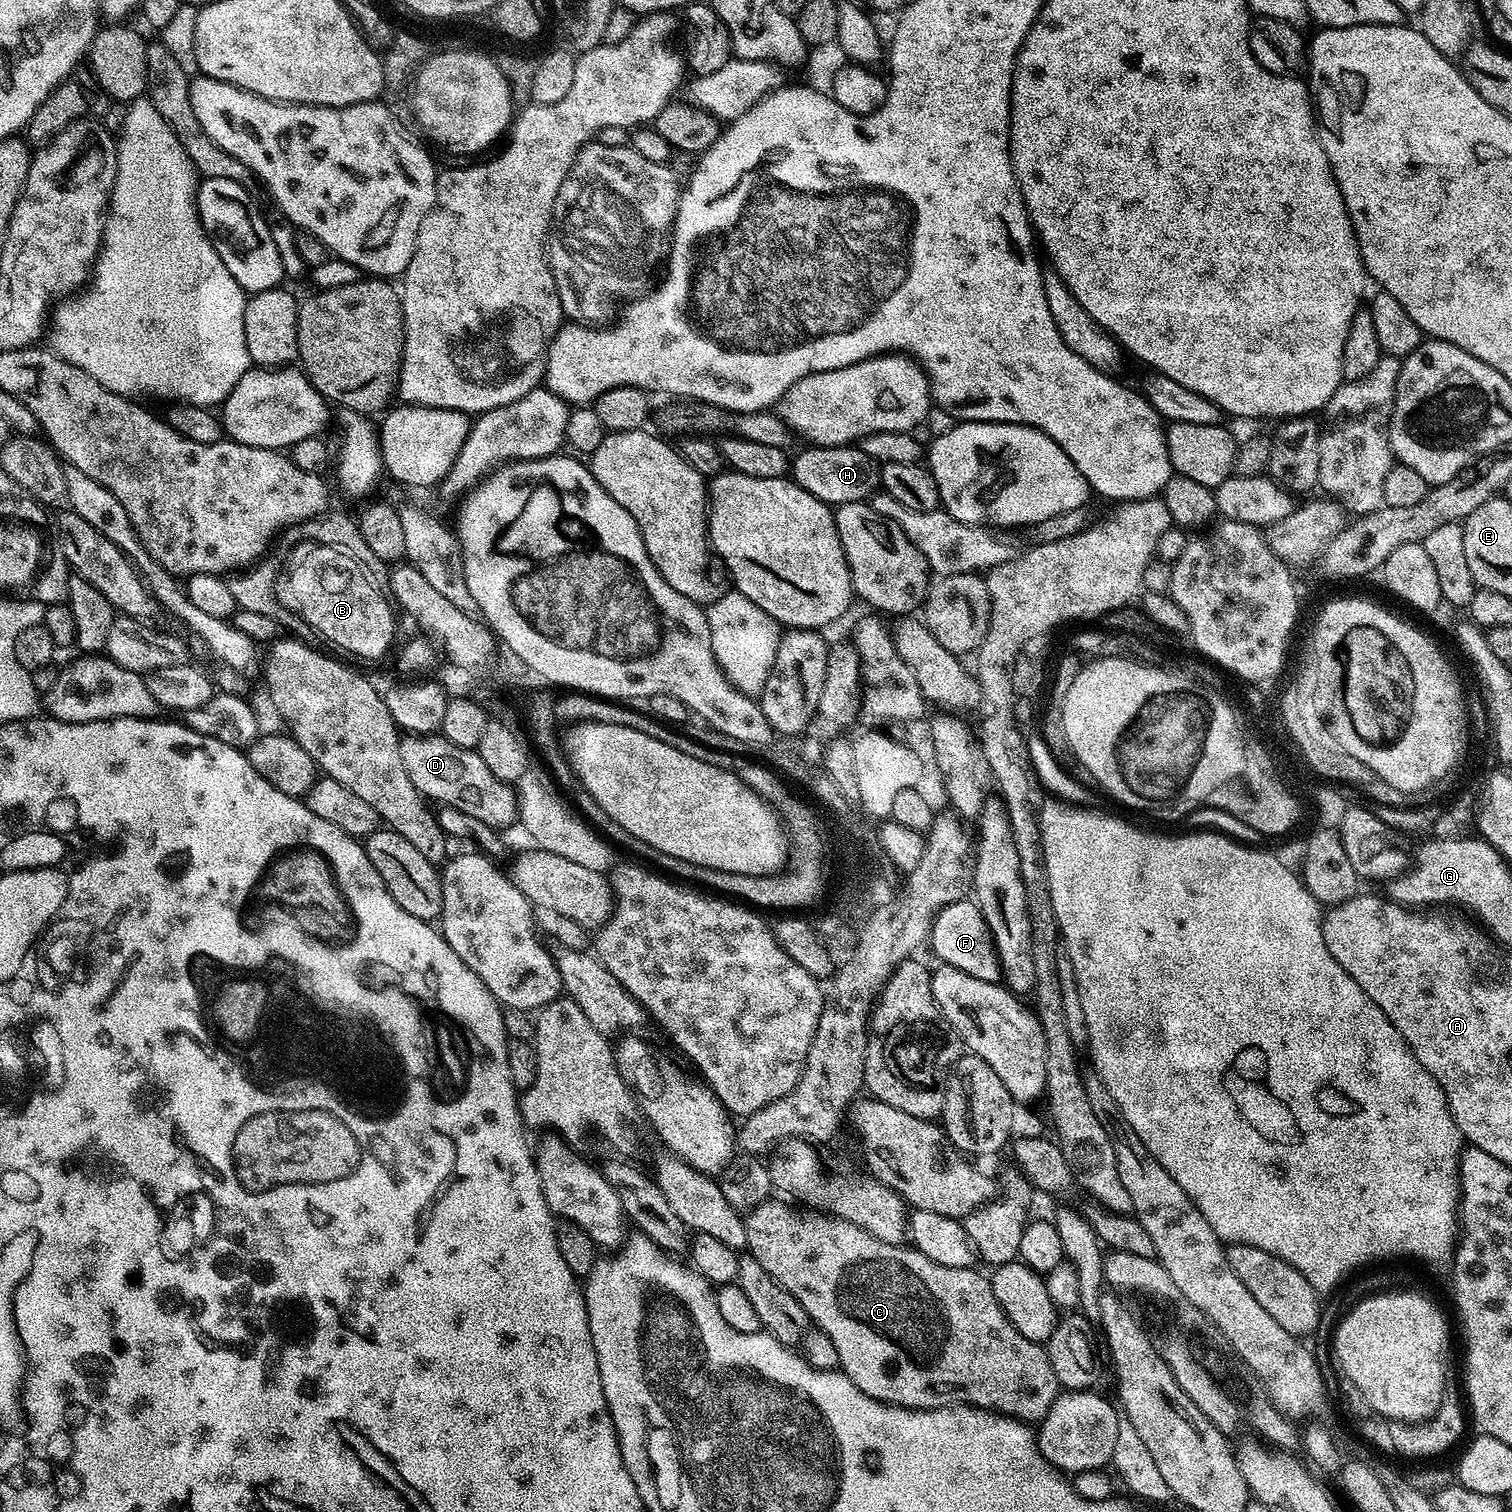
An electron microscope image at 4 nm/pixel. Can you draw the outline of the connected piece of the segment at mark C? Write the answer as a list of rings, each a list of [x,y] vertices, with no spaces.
[[[771,1198],[764,1204],[757,1207],[746,1220],[746,1238],[748,1239],[747,1251],[806,1310],[809,1321],[819,1331],[834,1342],[834,1350],[838,1350],[839,1371],[862,1390],[870,1398],[874,1398],[883,1404],[893,1404],[899,1408],[950,1408],[953,1406],[967,1406],[970,1408],[984,1408],[988,1412],[999,1412],[1002,1416],[1010,1416],[1013,1420],[1023,1420],[1025,1422],[1039,1422],[1044,1419],[1045,1414],[1050,1410],[1050,1406],[1056,1397],[1060,1395],[1062,1389],[1058,1378],[1054,1378],[1054,1366],[1050,1366],[1050,1358],[1044,1344],[1030,1342],[1030,1338],[1022,1338],[1018,1330],[1006,1318],[1002,1306],[998,1306],[998,1298],[994,1298],[992,1281],[987,1275],[976,1272],[975,1267],[955,1268],[954,1266],[942,1266],[936,1264],[926,1254],[916,1251],[911,1246],[904,1244],[891,1244],[882,1242],[874,1234],[870,1234],[865,1228],[859,1228],[851,1220],[833,1218],[826,1220],[814,1216],[799,1216],[792,1208],[787,1208],[782,1201]]]

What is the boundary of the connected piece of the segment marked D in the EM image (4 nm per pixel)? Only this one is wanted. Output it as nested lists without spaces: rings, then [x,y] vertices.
[[[408,734],[400,741],[400,753],[410,782],[414,782],[416,789],[429,801],[437,800],[437,805],[462,810],[462,814],[471,814],[478,822],[486,822],[486,826],[497,830],[504,830],[511,820],[517,819],[518,796],[513,785],[494,778],[486,762],[482,762],[479,751],[454,746],[454,742],[440,734]]]

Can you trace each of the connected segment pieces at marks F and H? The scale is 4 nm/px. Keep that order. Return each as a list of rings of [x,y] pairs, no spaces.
[[[975,899],[959,900],[946,906],[936,915],[932,922],[931,955],[938,958],[940,964],[949,964],[974,978],[982,978],[982,982],[1001,983],[1000,959],[996,956],[996,943],[992,941],[990,930],[986,926],[986,918],[982,918],[982,910],[977,906]]]
[[[806,446],[790,460],[790,476],[802,490],[824,504],[839,506],[864,502],[878,488],[878,465],[859,446]]]

